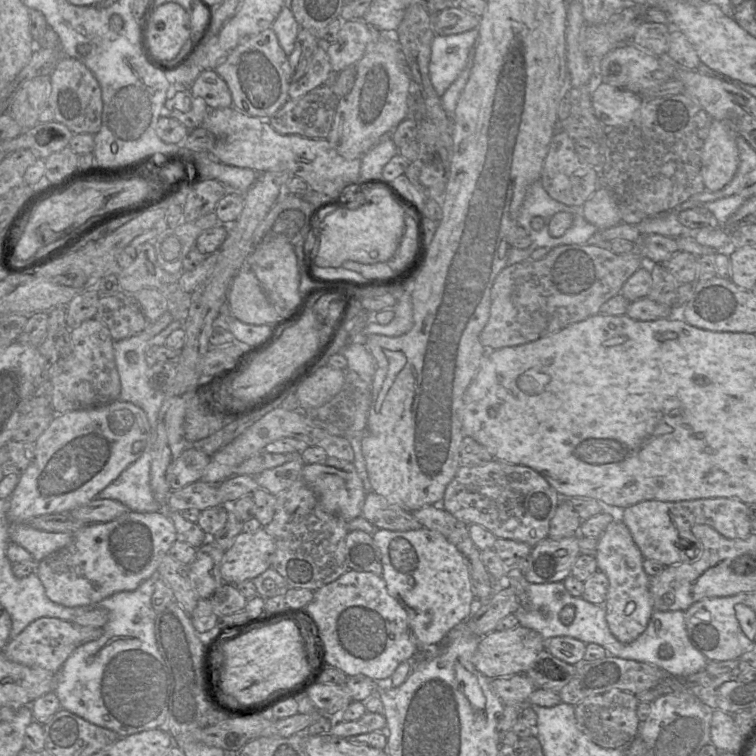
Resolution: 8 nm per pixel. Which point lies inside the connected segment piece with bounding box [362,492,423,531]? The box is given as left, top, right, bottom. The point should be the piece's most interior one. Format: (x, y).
(377, 510)

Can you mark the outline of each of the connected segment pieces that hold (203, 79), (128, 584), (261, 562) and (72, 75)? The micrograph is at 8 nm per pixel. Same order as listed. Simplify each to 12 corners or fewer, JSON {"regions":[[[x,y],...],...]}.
{"regions":[[[215,70],[190,86],[210,109],[232,106],[229,88]],[[165,511],[86,524],[35,573],[51,601],[97,605],[154,577]],[[264,528],[241,532],[221,561],[224,584],[271,567],[274,540]],[[79,60],[50,75],[48,106],[74,134],[97,134],[102,92]]]}

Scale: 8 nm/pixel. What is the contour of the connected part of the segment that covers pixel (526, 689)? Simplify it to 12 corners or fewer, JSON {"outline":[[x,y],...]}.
{"outline":[[525,674],[491,680],[505,705],[528,702],[536,689]]}

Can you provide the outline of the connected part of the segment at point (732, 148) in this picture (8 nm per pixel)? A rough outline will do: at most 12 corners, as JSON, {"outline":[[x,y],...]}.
{"outline":[[712,120],[701,153],[705,190],[734,177],[736,133]]}

